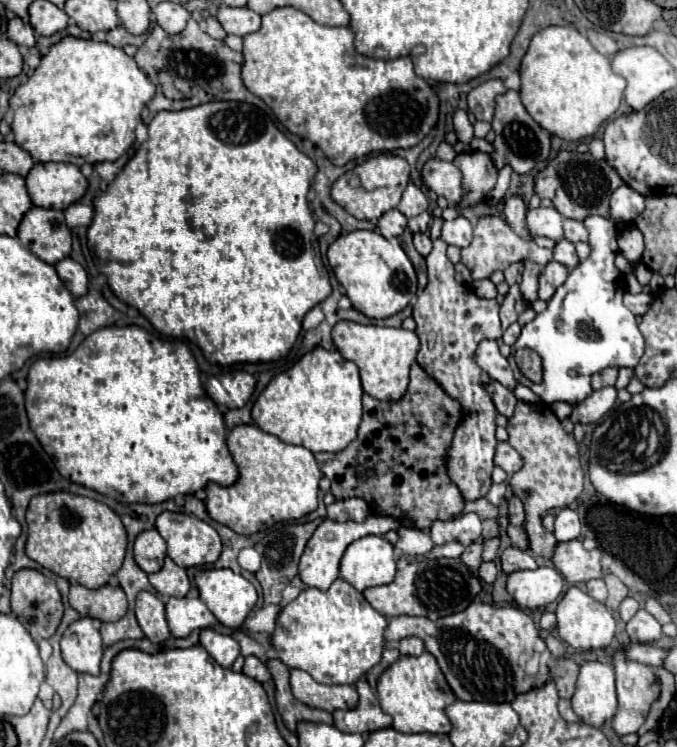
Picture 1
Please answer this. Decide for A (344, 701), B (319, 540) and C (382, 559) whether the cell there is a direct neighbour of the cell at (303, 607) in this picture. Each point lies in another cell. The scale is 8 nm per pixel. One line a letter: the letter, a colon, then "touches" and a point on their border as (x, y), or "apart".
A: touches (320, 681)
B: touches (322, 589)
C: touches (350, 584)

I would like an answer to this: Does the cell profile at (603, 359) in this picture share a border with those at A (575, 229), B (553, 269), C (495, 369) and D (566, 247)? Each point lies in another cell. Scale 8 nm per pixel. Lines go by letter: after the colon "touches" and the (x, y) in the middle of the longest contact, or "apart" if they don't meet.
A: touches (587, 231)
B: touches (559, 287)
C: touches (512, 370)
D: touches (574, 266)

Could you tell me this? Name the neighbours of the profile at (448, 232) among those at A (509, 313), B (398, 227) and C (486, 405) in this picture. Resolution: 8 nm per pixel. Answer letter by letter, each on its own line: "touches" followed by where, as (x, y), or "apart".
A: apart
B: apart
C: touches (444, 241)

